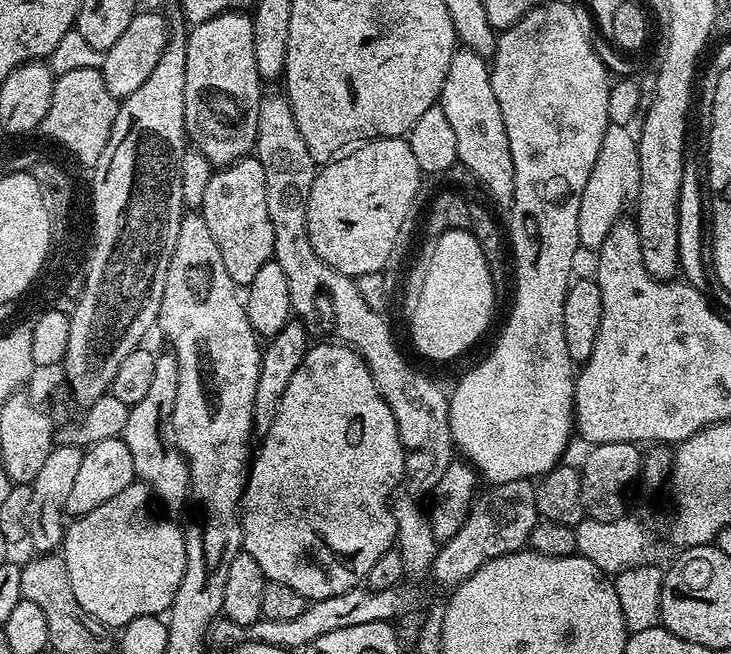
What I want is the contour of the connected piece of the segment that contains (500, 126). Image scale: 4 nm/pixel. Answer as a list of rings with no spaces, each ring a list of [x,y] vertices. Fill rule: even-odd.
[[[457,47],[456,53],[450,58],[450,70],[446,70],[446,82],[440,91],[438,107],[444,111],[450,127],[454,129],[454,139],[458,142],[457,161],[474,170],[483,191],[488,191],[498,203],[504,206],[511,205],[514,194],[514,158],[510,158],[510,142],[506,138],[502,110],[498,110],[498,98],[494,98],[489,61],[469,48]]]

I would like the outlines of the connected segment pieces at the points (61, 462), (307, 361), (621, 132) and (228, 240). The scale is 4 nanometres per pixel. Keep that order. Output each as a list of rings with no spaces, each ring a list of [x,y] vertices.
[[[57,443],[50,454],[46,454],[46,462],[38,469],[38,474],[32,479],[30,485],[32,497],[30,498],[30,510],[26,510],[27,543],[36,547],[40,554],[52,554],[64,543],[64,529],[66,524],[66,498],[74,483],[74,477],[82,466],[84,457],[83,449],[79,444]]]
[[[313,343],[302,358],[298,370],[294,370],[294,378],[290,378],[290,386],[286,386],[282,402],[278,402],[278,414],[274,414],[274,422],[270,422],[270,430],[259,441],[258,451],[251,461],[242,511],[238,516],[243,551],[248,552],[250,558],[258,562],[258,566],[262,566],[268,580],[282,582],[298,590],[298,594],[310,602],[357,587],[370,574],[370,566],[374,566],[374,562],[378,562],[378,558],[382,558],[382,554],[395,545],[396,523],[390,511],[390,501],[392,493],[404,479],[404,447],[398,438],[398,426],[394,422],[394,414],[390,414],[390,406],[386,406],[382,394],[378,394],[378,386],[374,386],[374,378],[362,357],[346,344],[331,343]]]
[[[616,122],[609,123],[604,132],[602,146],[598,150],[598,160],[594,162],[594,170],[590,170],[590,178],[586,178],[586,190],[582,190],[582,202],[578,202],[578,238],[581,249],[598,250],[602,242],[606,242],[606,234],[621,219],[624,207],[638,190],[638,162],[640,155],[636,149],[637,137],[628,128]]]
[[[249,154],[213,171],[198,211],[210,226],[214,242],[218,242],[226,274],[238,286],[254,282],[258,270],[274,257],[274,226],[270,226],[270,210],[266,210],[266,170],[262,170],[262,162]]]

